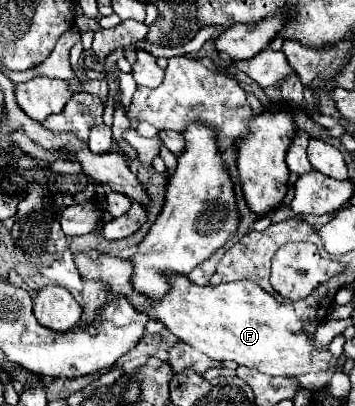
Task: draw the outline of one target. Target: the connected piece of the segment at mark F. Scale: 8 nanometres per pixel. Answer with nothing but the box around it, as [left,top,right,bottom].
[75,255,337,377]

